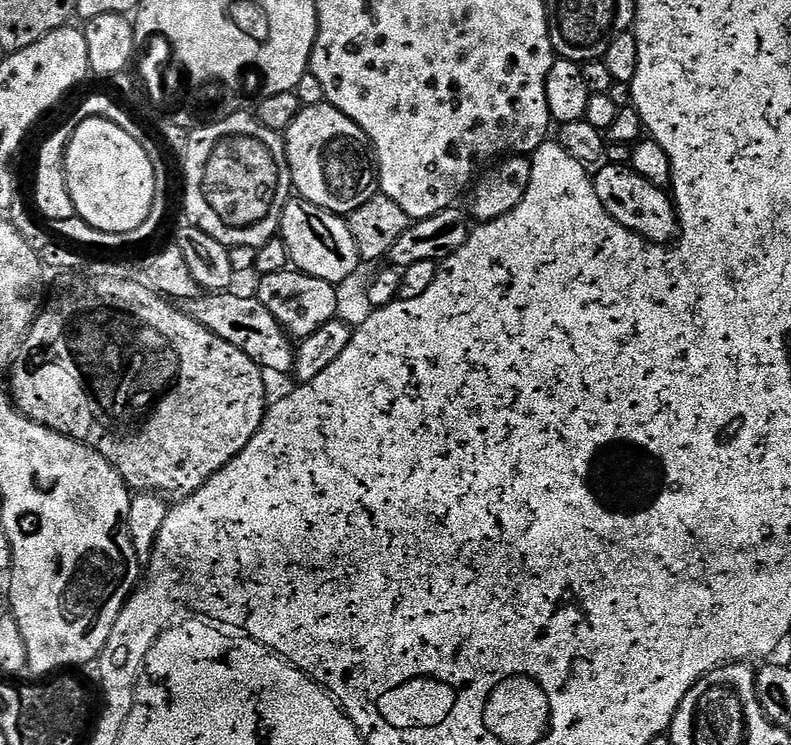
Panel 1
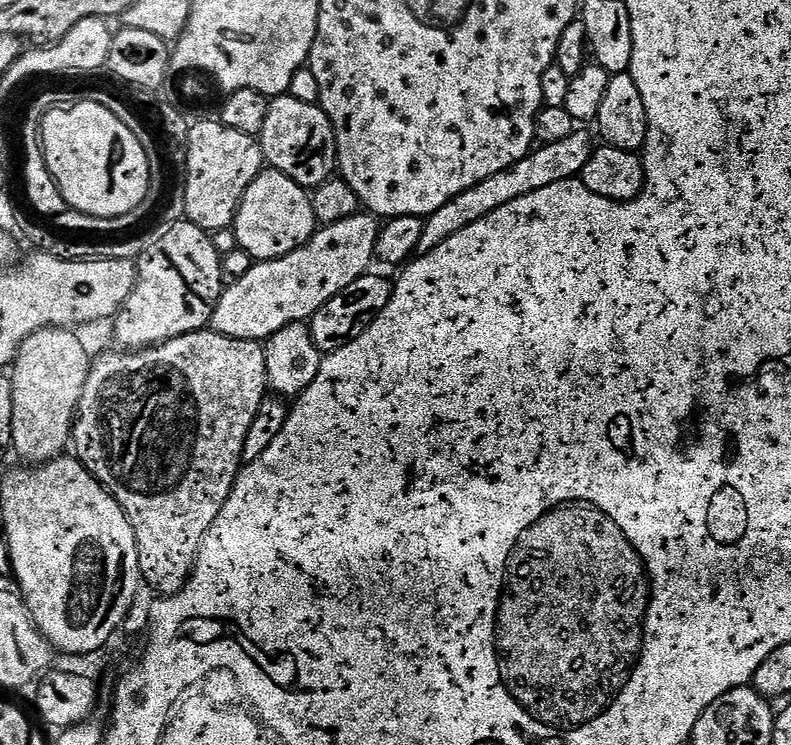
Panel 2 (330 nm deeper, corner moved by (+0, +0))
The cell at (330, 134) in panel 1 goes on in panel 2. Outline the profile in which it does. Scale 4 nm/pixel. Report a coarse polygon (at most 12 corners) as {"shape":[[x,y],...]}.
{"shape":[[269,103],[267,163],[305,186],[337,167],[336,125],[319,103]]}

